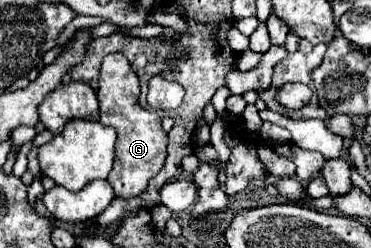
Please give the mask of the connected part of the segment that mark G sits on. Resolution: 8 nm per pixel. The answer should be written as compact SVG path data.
M111 53L103 59L101 63L101 75L99 75L99 89L97 89L97 97L99 97L99 123L101 125L111 125L117 131L117 145L115 145L115 163L113 169L107 177L107 181L111 183L115 197L117 199L133 199L137 195L141 195L147 189L149 179L163 167L165 163L165 155L167 155L167 133L161 129L161 117L143 109L139 105L139 79L135 75L135 71L131 69L129 61L125 55L121 53Z

